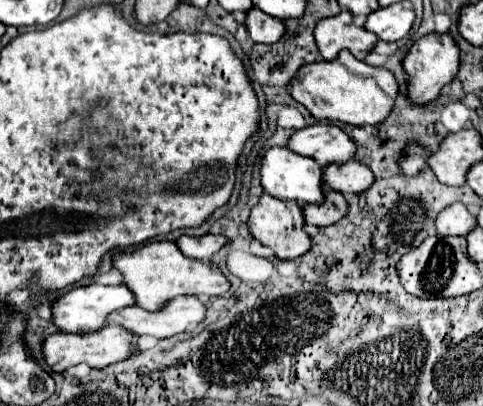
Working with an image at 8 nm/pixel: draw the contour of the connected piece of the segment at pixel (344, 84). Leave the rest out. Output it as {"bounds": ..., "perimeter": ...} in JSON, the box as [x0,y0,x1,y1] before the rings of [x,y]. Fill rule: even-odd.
{"bounds":[292,50,400,126],"perimeter":[[[342,50],[338,58],[332,62],[320,60],[316,64],[306,64],[292,78],[292,98],[308,108],[308,112],[316,120],[344,122],[350,126],[366,126],[380,124],[388,118],[394,108],[400,86],[394,74],[386,68],[374,68],[358,58],[354,58],[348,50]]]}

